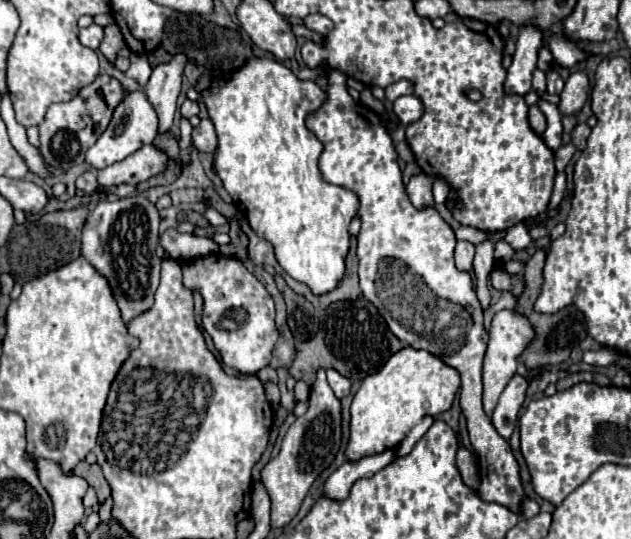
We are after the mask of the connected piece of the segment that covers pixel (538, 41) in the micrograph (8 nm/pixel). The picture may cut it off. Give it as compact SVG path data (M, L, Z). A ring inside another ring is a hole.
M522 25L516 39L516 51L512 55L512 65L508 69L508 77L504 83L504 89L508 93L526 95L532 89L532 73L536 69L538 51L542 47L544 31L536 25Z

